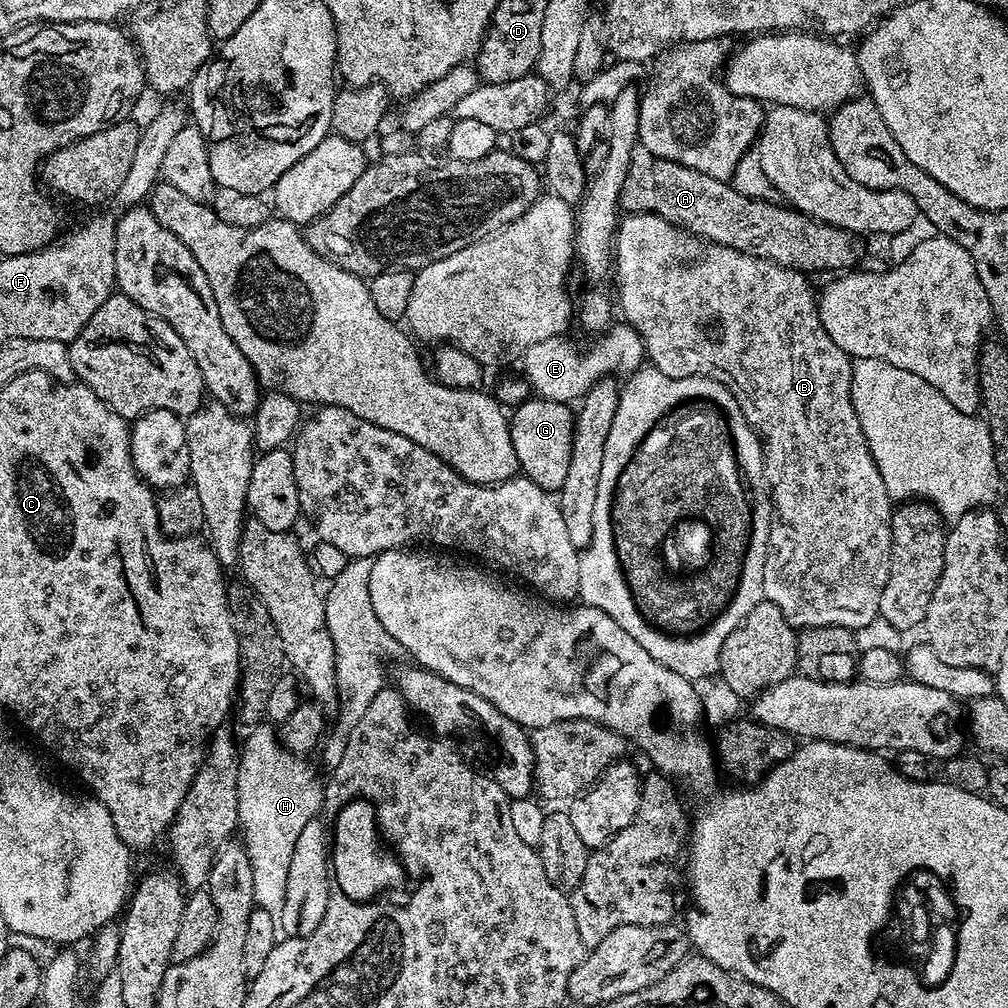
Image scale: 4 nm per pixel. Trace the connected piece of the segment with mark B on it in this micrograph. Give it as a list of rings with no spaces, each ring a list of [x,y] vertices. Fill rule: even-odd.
[[[633,212],[625,215],[623,219],[617,223],[616,234],[614,237],[614,280],[616,276],[616,292],[620,295],[620,304],[618,300],[618,312],[622,315],[623,323],[629,324],[636,333],[642,338],[644,350],[647,359],[650,361],[651,367],[656,368],[662,374],[674,376],[677,374],[687,374],[689,376],[705,376],[711,380],[717,380],[718,383],[724,384],[730,390],[730,394],[734,394],[734,398],[738,398],[738,402],[742,406],[742,414],[746,418],[746,422],[754,431],[760,435],[760,439],[764,446],[764,473],[766,474],[766,482],[770,486],[772,498],[772,529],[770,530],[770,538],[768,539],[768,549],[766,550],[766,575],[762,577],[764,583],[764,598],[770,602],[774,602],[774,606],[778,606],[778,610],[782,610],[782,614],[786,618],[786,622],[790,622],[792,627],[797,630],[805,628],[821,628],[822,626],[842,626],[843,628],[851,628],[853,630],[864,627],[874,621],[880,615],[880,599],[882,598],[882,590],[886,586],[886,578],[890,574],[890,542],[892,541],[892,514],[894,511],[894,501],[888,495],[886,490],[886,482],[882,482],[882,474],[878,470],[878,466],[874,462],[874,458],[870,454],[870,446],[866,442],[866,438],[862,434],[862,426],[858,422],[858,414],[852,405],[852,366],[853,357],[841,350],[838,346],[834,346],[834,342],[830,338],[830,334],[826,334],[826,330],[820,321],[820,310],[818,307],[818,296],[808,285],[809,277],[803,271],[797,270],[787,264],[776,264],[772,260],[766,260],[763,256],[753,256],[751,252],[739,252],[733,248],[722,248],[719,246],[704,246],[699,250],[696,246],[697,241],[690,238],[689,233],[675,228],[674,225],[668,224],[662,218],[657,216],[646,216],[640,212]]]

